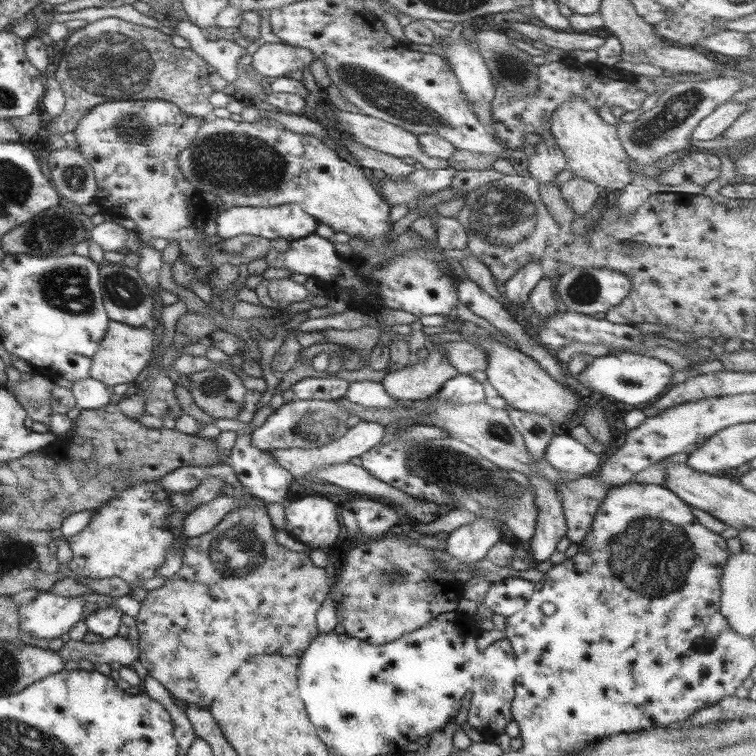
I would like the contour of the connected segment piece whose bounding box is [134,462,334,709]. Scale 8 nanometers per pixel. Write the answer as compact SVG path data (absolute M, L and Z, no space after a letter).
M225 462L217 463L215 465L207 465L203 467L198 466L184 466L176 468L162 477L157 479L157 484L163 488L163 490L169 490L169 492L182 492L184 489L194 488L199 486L199 483L203 478L219 478L223 482L223 491L220 496L229 496L233 498L235 502L241 502L241 507L233 507L229 509L225 516L217 523L209 532L187 539L183 543L182 558L179 570L175 574L171 574L165 579L165 582L161 587L147 590L145 597L141 600L140 607L137 615L134 617L135 626L139 634L138 648L138 662L147 670L148 676L153 678L161 687L165 689L165 692L169 692L173 699L183 701L187 705L194 705L198 708L208 709L215 696L218 694L220 689L223 687L226 681L238 670L239 666L244 664L247 659L251 659L255 656L260 655L278 655L278 656L293 656L301 657L303 652L308 649L309 644L317 636L319 630L317 630L316 612L321 606L327 592L329 592L329 586L333 584L334 577L327 577L325 570L311 564L308 553L309 549L302 550L300 552L291 551L282 545L279 545L273 538L275 529L267 517L267 504L262 500L256 499L255 497L247 493L247 489L239 483L231 465L227 465Z

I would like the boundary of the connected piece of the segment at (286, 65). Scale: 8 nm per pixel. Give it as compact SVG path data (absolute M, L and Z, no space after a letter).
M264 43L251 55L250 66L265 80L289 76L293 70L302 70L313 60L311 51L285 43Z

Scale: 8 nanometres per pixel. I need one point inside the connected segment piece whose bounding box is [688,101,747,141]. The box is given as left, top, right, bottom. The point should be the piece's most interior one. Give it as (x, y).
(713, 125)

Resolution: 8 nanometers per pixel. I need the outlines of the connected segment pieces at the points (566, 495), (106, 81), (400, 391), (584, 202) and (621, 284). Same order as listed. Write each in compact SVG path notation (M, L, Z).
M597 474L580 476L577 480L559 484L560 498L567 531L565 538L578 544L589 530L593 514L599 508L601 500L607 496L613 486L599 481Z
M107 17L87 23L66 37L64 46L54 79L59 83L64 96L63 111L59 116L51 119L49 124L39 136L42 145L47 145L47 140L57 134L61 136L65 132L71 132L77 126L78 120L96 104L105 101L117 100L163 100L173 103L187 116L200 119L209 118L213 107L207 101L213 92L209 83L209 71L207 64L199 55L191 49L178 49L171 44L170 35L161 33L156 28L149 28L123 21L116 17Z
M429 336L424 347L427 356L417 363L391 371L380 381L380 386L393 399L423 400L434 396L446 380L457 376L458 372L451 362L443 356L443 340L436 342Z
M573 176L567 182L559 183L560 196L577 217L583 217L593 207L599 196L599 188L592 182Z
M572 267L558 277L555 283L555 291L558 292L558 298L567 311L589 316L605 313L611 308L618 307L629 290L631 290L629 279L623 273L611 269Z

